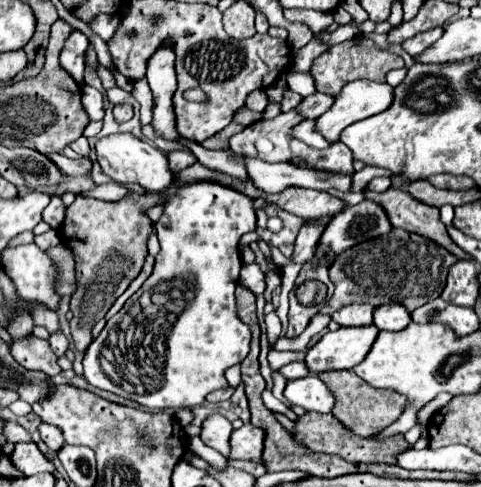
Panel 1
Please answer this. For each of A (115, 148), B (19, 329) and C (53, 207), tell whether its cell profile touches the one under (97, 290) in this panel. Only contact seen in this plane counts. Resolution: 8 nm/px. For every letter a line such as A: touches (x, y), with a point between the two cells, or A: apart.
A: touches (155, 193)
B: apart
C: touches (63, 219)

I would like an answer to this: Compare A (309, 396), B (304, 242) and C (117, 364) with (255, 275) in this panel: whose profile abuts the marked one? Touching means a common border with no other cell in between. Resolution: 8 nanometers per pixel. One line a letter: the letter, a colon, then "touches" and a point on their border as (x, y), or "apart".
A: apart
B: apart
C: touches (239, 273)

